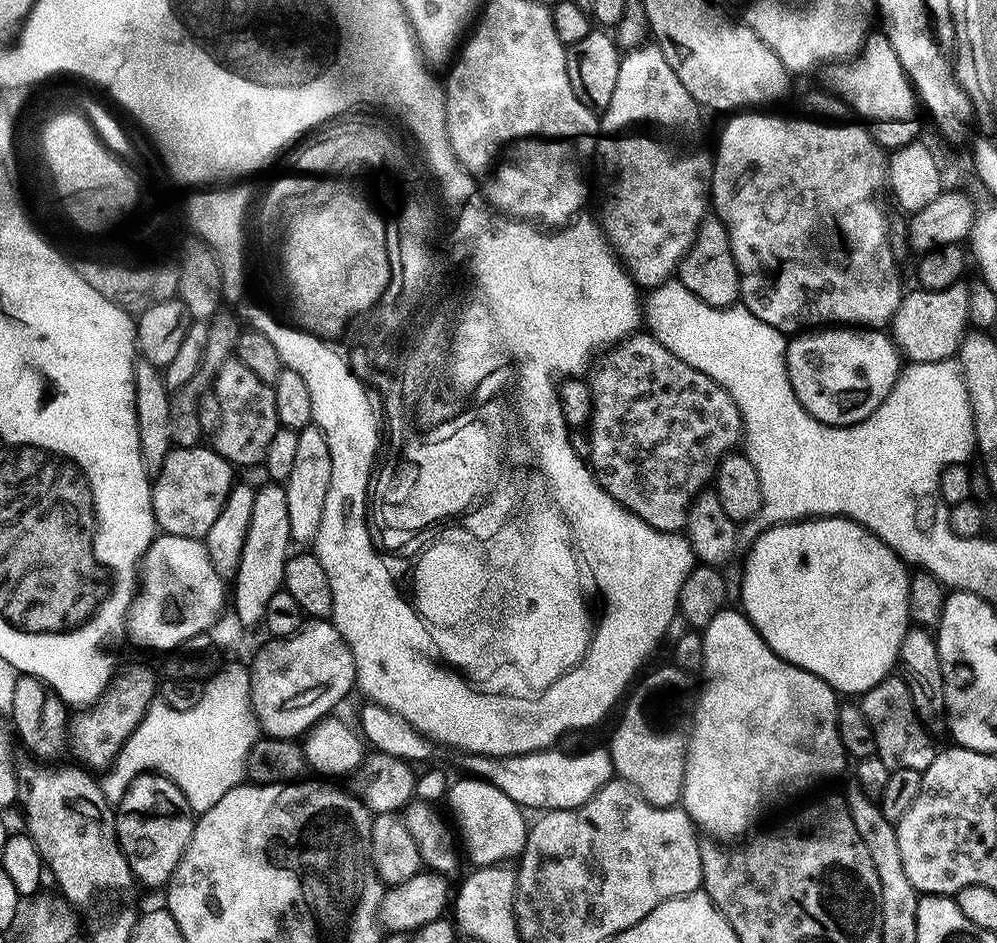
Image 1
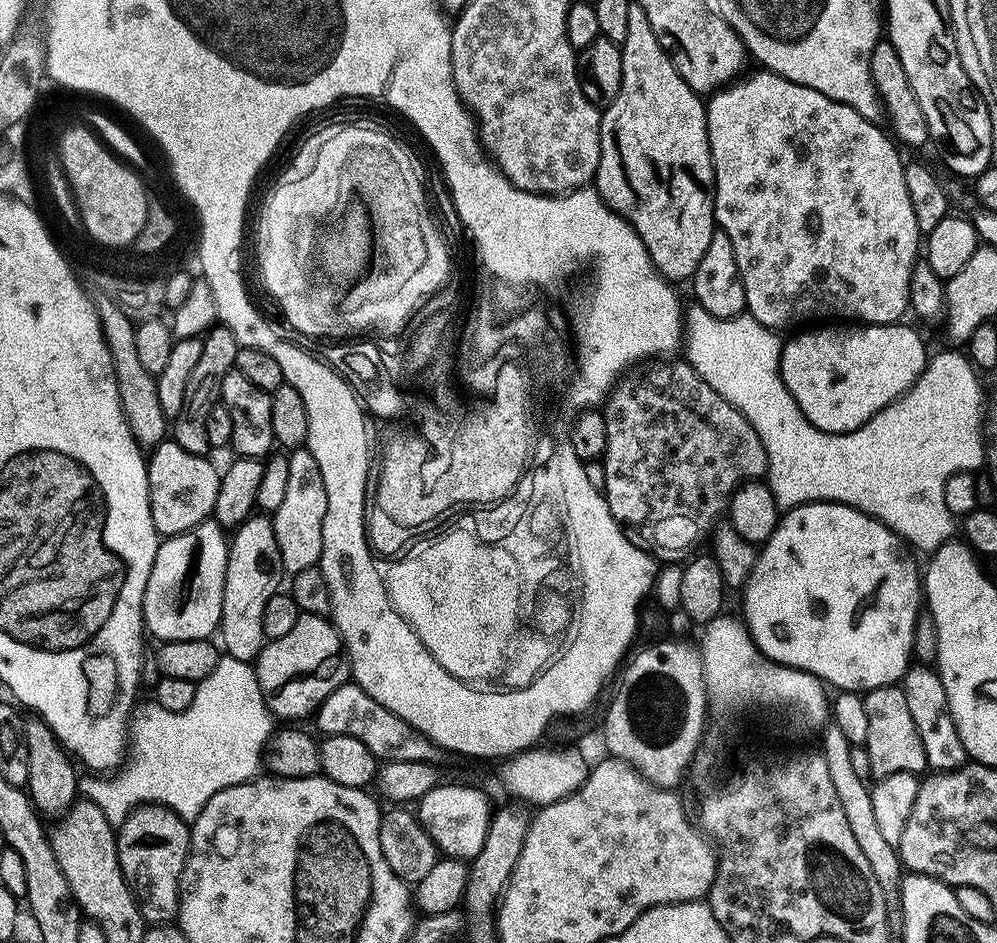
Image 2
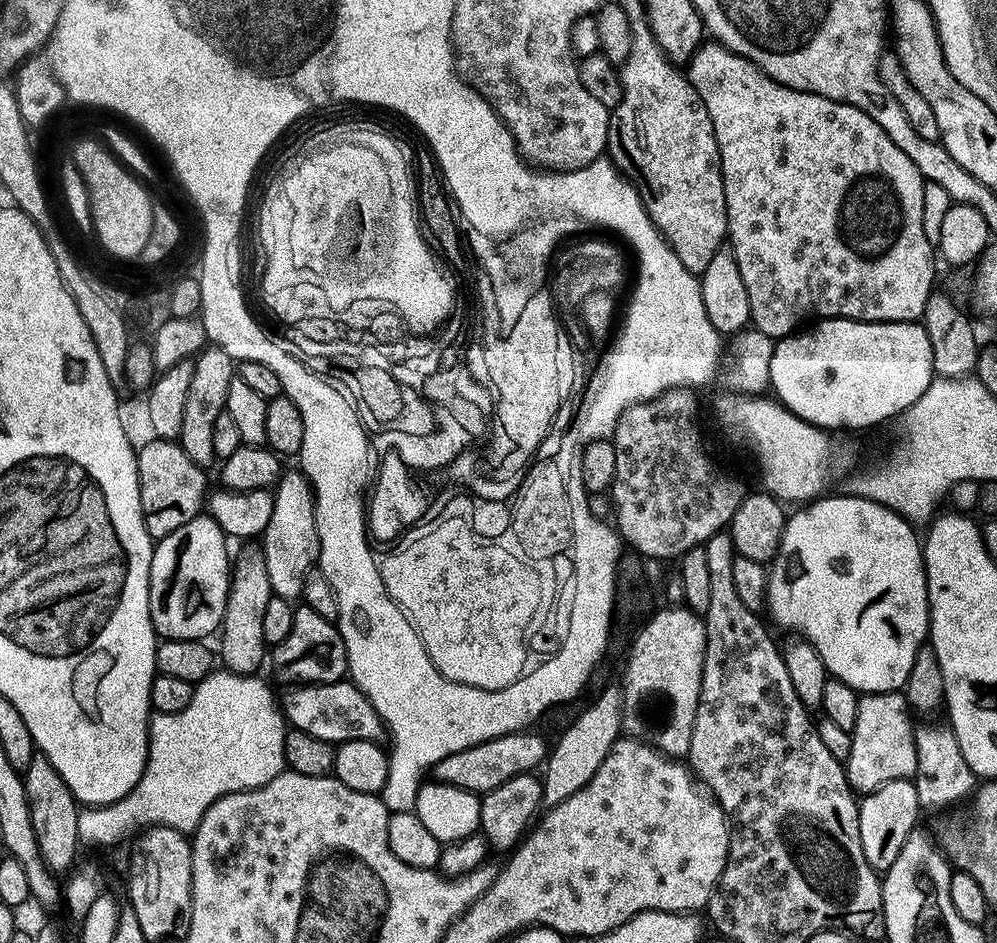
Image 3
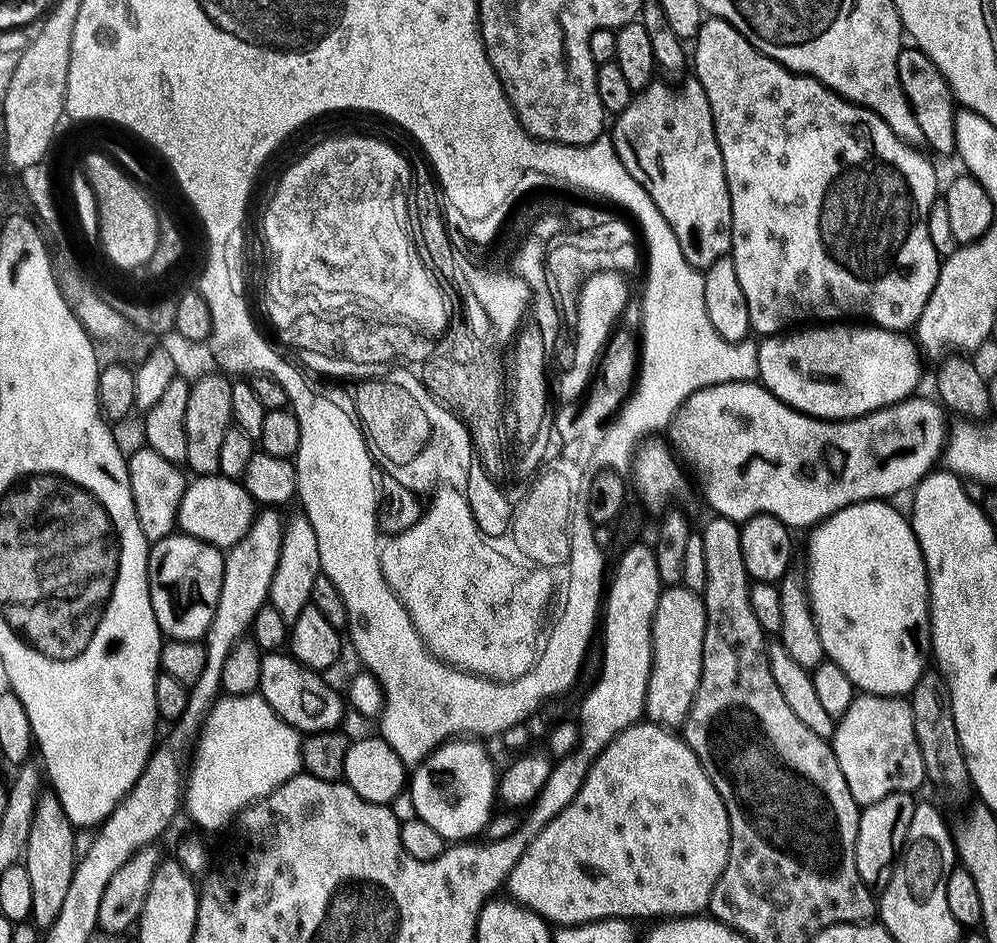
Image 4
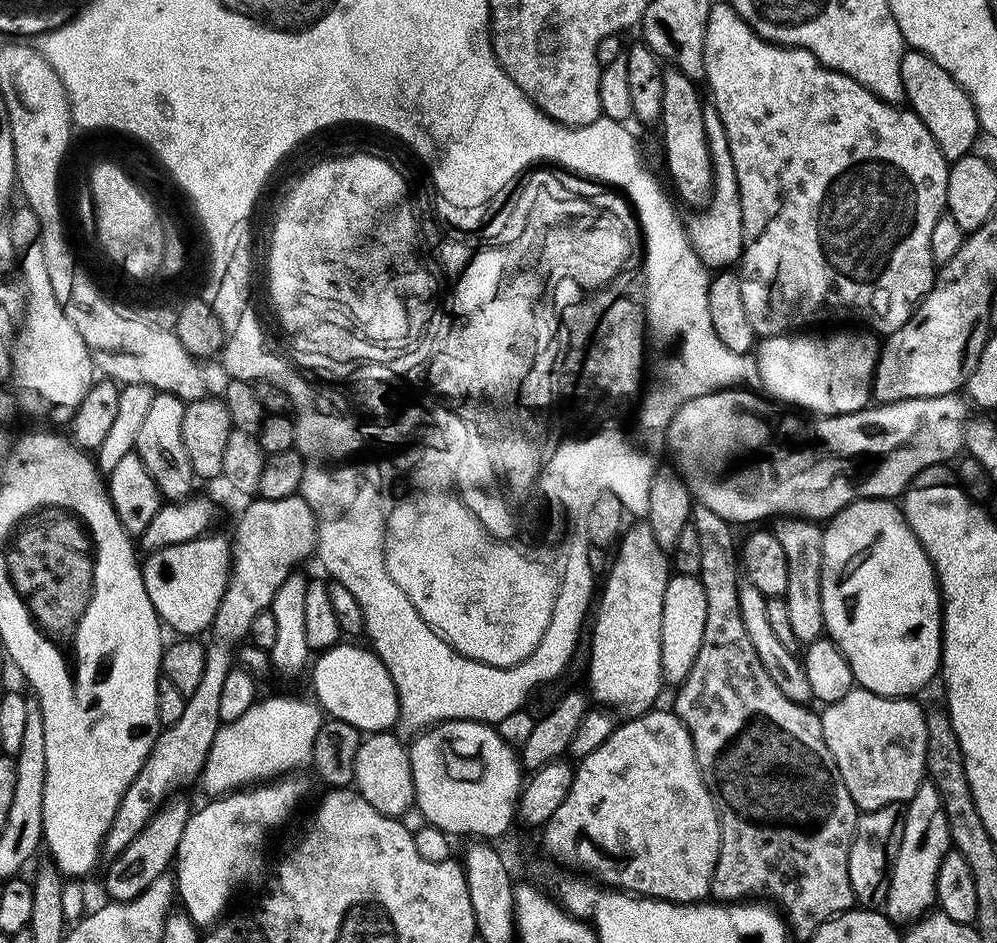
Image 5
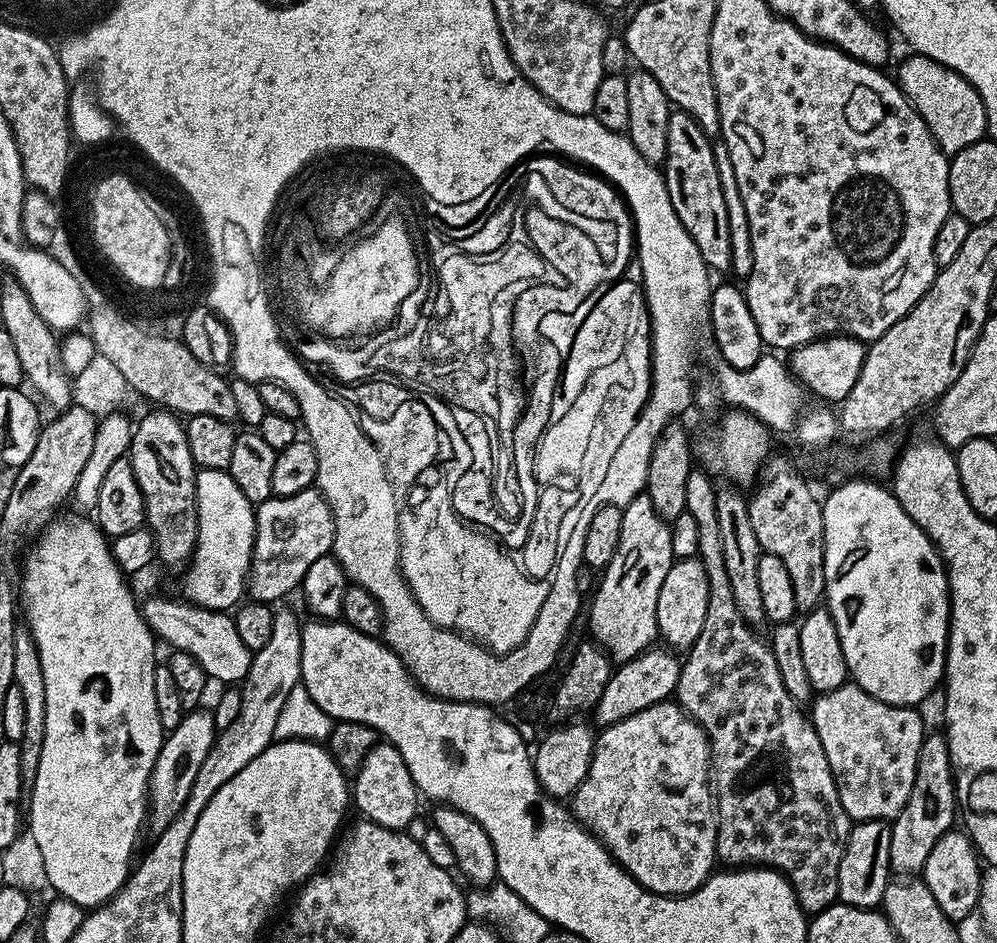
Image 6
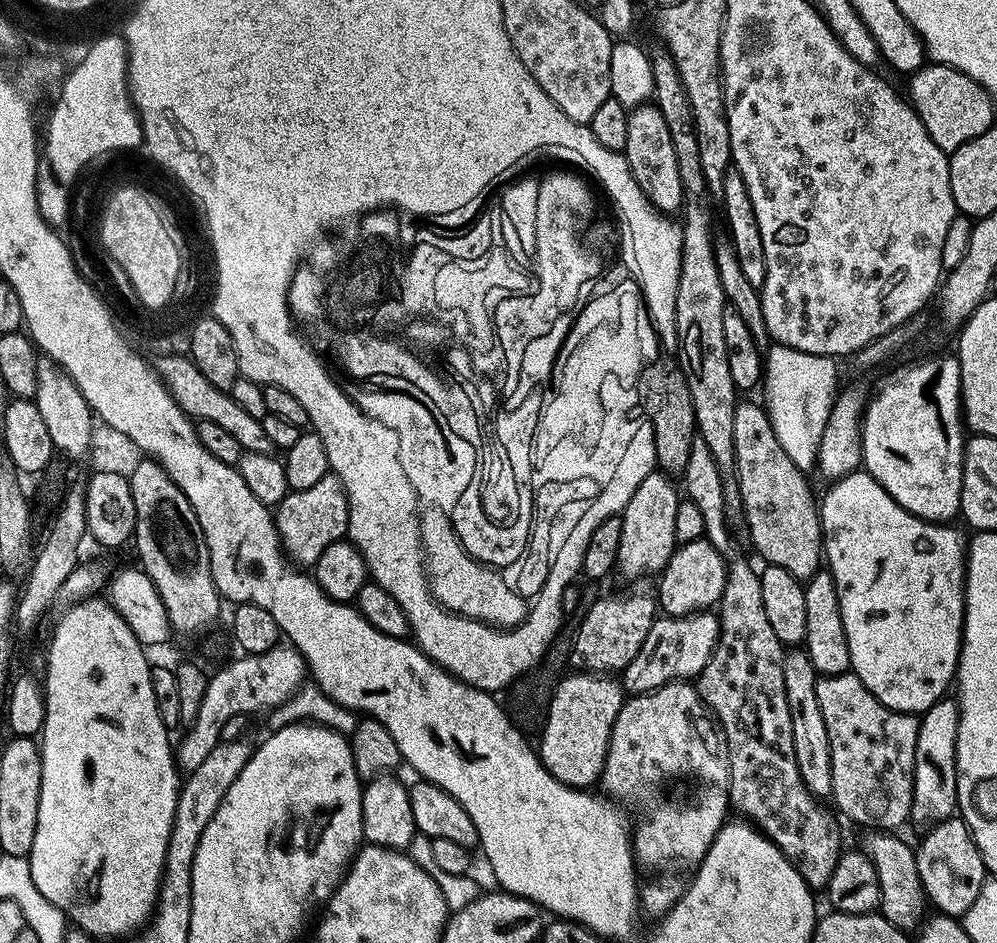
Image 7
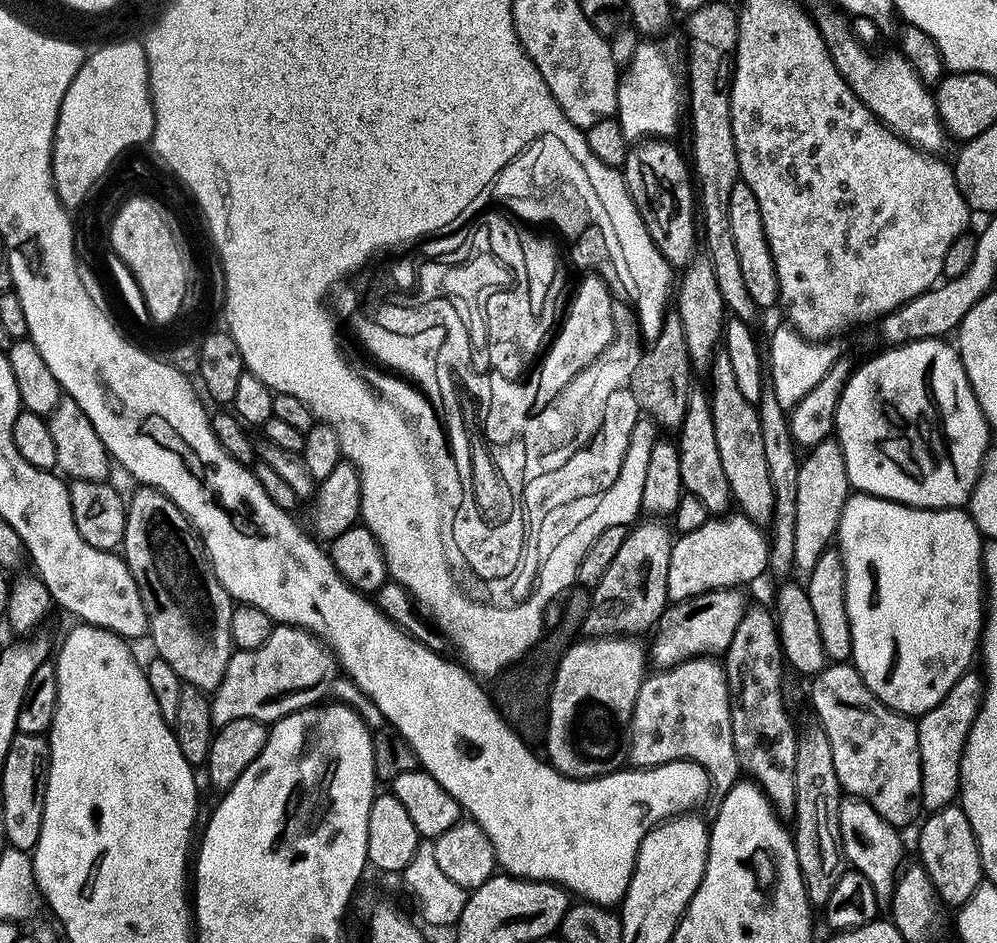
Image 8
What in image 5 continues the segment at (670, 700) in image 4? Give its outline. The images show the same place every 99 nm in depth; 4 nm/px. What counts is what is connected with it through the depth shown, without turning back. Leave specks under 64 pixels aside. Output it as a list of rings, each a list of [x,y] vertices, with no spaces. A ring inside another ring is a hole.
[[[672,574],[668,577],[666,594],[662,598],[662,676],[672,686],[679,686],[690,674],[702,634],[706,626],[706,590],[699,576]]]

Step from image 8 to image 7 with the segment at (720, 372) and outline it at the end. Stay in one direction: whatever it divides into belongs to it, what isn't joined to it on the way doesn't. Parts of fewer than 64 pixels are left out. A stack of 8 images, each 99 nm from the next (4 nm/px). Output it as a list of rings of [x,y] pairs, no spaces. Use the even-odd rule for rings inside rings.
[[[737,403],[734,410],[734,458],[738,490],[742,494],[742,506],[748,523],[747,539],[756,543],[765,565],[782,566],[782,570],[790,570],[796,580],[807,582],[822,568],[824,529],[820,527],[820,509],[817,499],[812,498],[812,490],[808,486],[809,477],[798,466],[794,466],[790,458],[786,458],[786,450],[782,450],[782,442],[778,442],[774,426],[761,405],[759,408],[756,404]]]

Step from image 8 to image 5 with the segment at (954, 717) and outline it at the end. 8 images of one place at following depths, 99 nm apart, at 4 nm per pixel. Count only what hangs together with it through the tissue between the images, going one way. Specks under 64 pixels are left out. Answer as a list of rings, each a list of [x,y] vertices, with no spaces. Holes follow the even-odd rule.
[[[925,782],[918,786],[914,798],[904,808],[902,842],[894,858],[892,877],[888,879],[886,915],[889,920],[900,926],[907,925],[920,919],[936,904],[938,866],[942,866],[942,858],[949,851],[948,823],[942,798],[932,783]]]

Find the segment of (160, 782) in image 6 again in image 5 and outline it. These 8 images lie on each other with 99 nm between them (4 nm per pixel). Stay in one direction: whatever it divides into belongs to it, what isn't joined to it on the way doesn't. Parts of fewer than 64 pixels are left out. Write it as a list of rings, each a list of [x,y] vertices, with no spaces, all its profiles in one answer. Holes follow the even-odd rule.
[[[172,798],[165,803],[150,822],[140,831],[138,838],[122,850],[120,856],[111,861],[108,873],[104,876],[104,888],[108,891],[107,899],[115,902],[118,900],[133,900],[154,882],[154,878],[165,875],[173,867],[174,857],[178,850],[178,842],[182,842],[182,830],[186,830],[186,822],[190,815],[190,807],[184,800]]]

